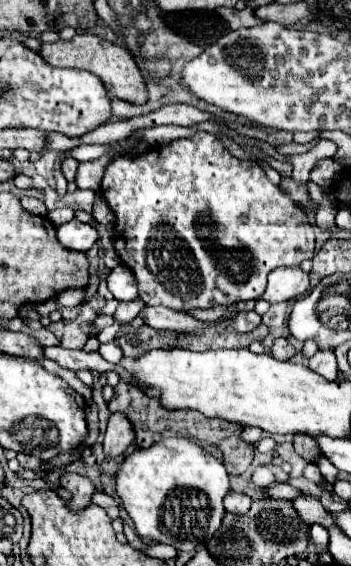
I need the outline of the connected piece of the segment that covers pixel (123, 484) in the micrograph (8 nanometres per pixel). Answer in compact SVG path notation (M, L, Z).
M164 438L150 448L128 454L116 470L116 494L142 540L170 544L176 550L200 550L220 528L224 496L230 490L228 472L200 444L188 438Z

